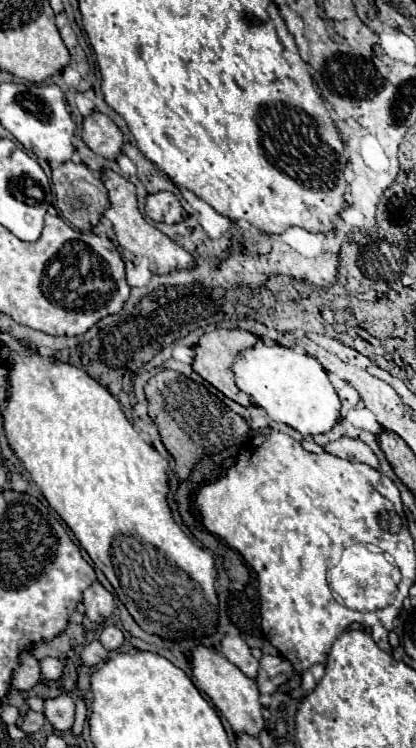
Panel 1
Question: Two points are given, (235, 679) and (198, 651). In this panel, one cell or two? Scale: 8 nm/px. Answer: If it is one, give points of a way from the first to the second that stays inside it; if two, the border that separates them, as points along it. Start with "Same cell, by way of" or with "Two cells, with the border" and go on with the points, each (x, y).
Same cell, by way of (217, 679)

